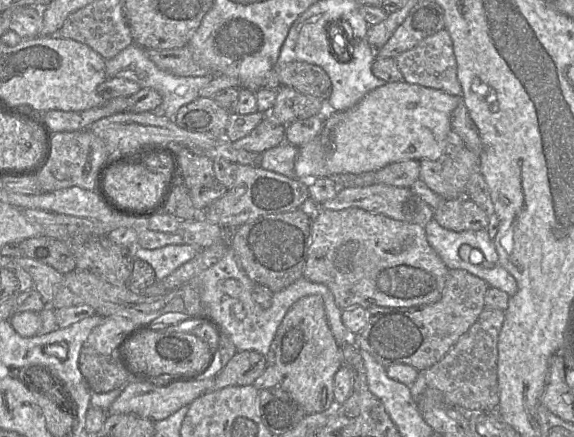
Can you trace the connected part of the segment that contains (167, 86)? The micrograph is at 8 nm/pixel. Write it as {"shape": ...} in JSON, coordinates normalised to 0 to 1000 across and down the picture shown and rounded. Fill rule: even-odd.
{"shape":[[[233,98],[221,105],[197,133],[185,137],[183,162],[186,181],[211,176],[237,188],[246,201],[272,206],[282,222],[282,236],[275,245],[275,254],[268,259],[279,259],[298,272],[305,268],[305,261],[317,243],[347,222],[347,206],[361,195],[375,174],[362,169],[357,174],[322,176],[284,162],[258,130],[256,114]]]}

